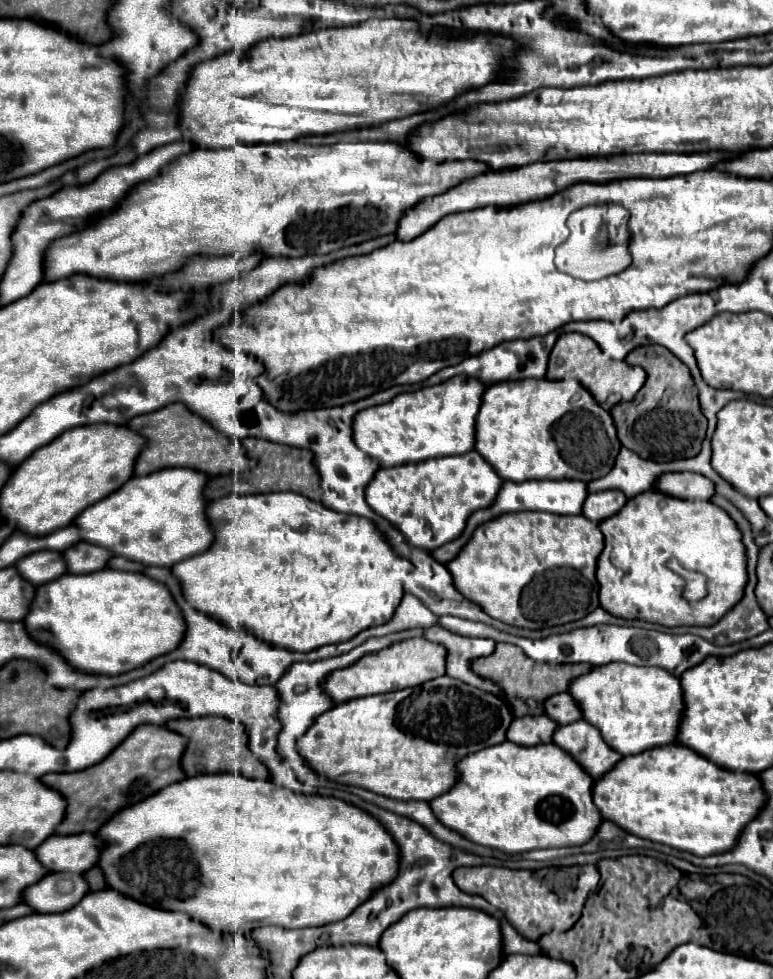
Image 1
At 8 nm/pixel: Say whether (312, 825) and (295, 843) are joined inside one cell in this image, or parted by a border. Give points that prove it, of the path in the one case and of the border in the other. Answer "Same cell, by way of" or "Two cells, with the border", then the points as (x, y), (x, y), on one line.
Same cell, by way of (283, 829), (289, 841)

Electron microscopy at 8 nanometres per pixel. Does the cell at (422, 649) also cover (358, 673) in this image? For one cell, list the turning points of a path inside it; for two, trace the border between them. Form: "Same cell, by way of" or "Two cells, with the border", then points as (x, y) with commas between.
Same cell, by way of (389, 676)

